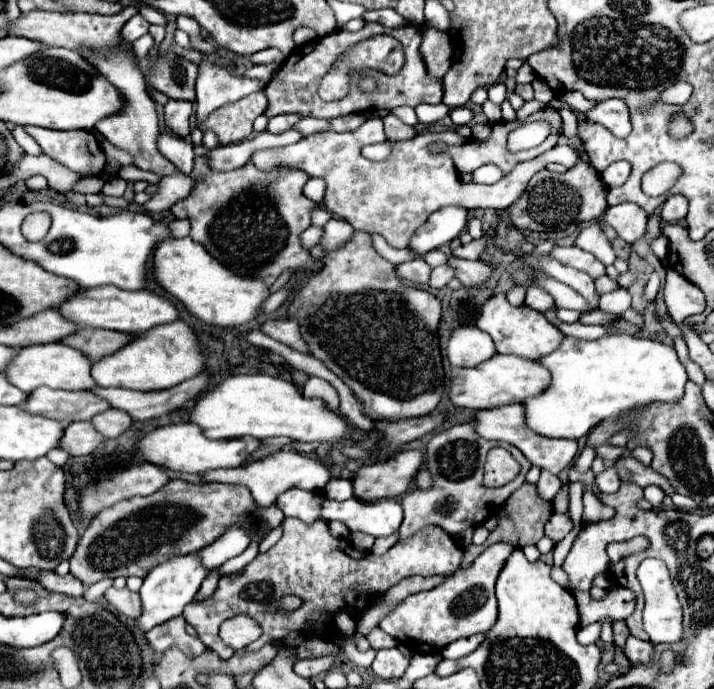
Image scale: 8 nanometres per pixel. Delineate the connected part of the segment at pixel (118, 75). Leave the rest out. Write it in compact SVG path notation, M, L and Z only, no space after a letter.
M126 6L120 14L114 16L102 16L102 14L82 14L82 12L44 12L44 10L32 10L26 14L20 14L8 28L8 36L24 36L30 40L38 40L44 46L62 46L76 50L80 54L82 48L88 48L90 52L84 54L126 98L126 108L118 116L100 120L96 124L96 130L118 150L126 150L132 154L134 166L146 172L154 172L158 176L170 176L176 174L178 168L170 164L154 144L158 136L158 118L154 110L154 102L150 100L146 92L146 82L142 72L138 72L138 66L134 64L130 52L124 48L124 40L120 38L122 24L136 14L136 6Z

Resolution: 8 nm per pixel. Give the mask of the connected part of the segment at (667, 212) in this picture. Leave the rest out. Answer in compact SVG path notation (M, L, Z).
M670 196L670 202L662 206L662 220L680 220L688 214L688 200L684 196Z

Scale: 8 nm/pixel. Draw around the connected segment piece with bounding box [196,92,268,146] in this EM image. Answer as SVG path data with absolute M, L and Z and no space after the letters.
M252 92L234 104L226 104L214 110L202 122L196 120L196 128L202 132L212 130L222 146L242 142L252 136L252 122L266 110L266 104L268 100L264 92Z

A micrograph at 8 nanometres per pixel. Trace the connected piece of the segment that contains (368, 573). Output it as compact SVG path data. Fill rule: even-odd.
M285 517L282 522L282 538L266 552L258 554L254 562L250 562L242 572L220 578L218 592L214 600L204 600L202 604L190 602L184 608L188 624L192 624L198 632L198 638L204 642L208 650L214 650L222 660L234 656L234 650L224 646L218 636L218 628L224 620L236 614L248 614L262 626L262 640L250 644L246 650L256 652L268 642L280 642L290 632L310 632L316 638L334 640L338 636L336 628L332 628L334 614L346 612L352 618L360 614L362 608L370 604L378 594L386 594L392 586L396 586L406 576L394 576L404 572L422 572L422 574L450 574L456 572L464 556L464 548L456 544L456 538L450 536L440 526L428 526L426 530L418 530L408 536L400 544L392 546L384 554L372 554L356 550L344 538L332 538L328 523L318 520L312 524L302 524L300 520ZM296 594L304 598L304 608L298 608L294 616L262 616L262 608L272 604L274 600ZM364 596L364 602L360 602ZM320 598L320 600L314 600Z

